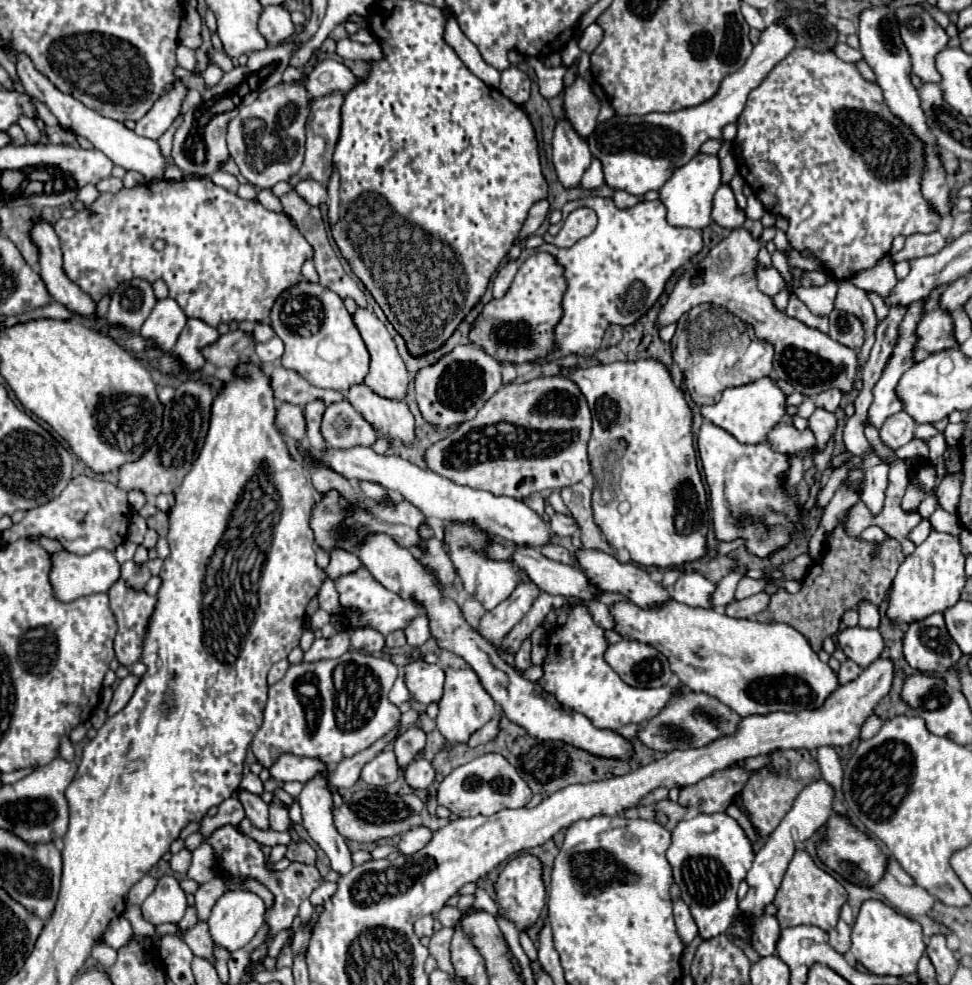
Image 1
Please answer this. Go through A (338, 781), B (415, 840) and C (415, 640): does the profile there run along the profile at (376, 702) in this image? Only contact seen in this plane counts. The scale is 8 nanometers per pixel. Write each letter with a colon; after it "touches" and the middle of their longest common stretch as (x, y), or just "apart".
A: touches (366, 746)
B: apart
C: apart

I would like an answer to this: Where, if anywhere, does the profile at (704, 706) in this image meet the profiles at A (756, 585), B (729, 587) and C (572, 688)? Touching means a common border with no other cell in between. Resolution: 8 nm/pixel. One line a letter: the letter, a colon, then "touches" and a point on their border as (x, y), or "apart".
A: apart
B: apart
C: touches (665, 706)

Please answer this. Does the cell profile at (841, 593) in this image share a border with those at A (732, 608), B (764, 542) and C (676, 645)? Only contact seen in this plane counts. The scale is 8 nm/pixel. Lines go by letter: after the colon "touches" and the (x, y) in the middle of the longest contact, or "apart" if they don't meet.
A: touches (765, 607)
B: apart
C: touches (791, 626)

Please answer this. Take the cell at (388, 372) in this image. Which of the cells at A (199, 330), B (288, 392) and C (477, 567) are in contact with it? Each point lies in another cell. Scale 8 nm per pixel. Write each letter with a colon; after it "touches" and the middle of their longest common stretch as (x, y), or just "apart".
A: apart
B: apart
C: apart

